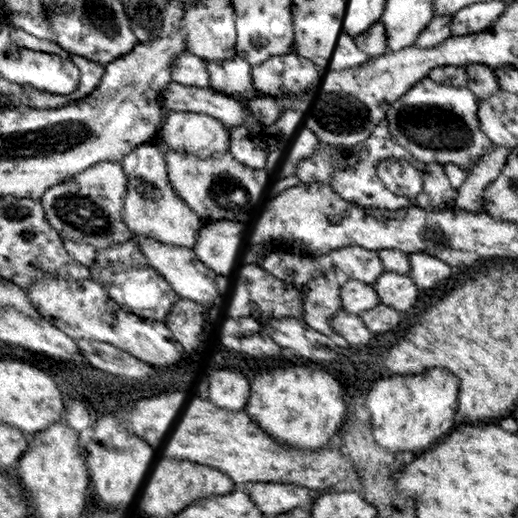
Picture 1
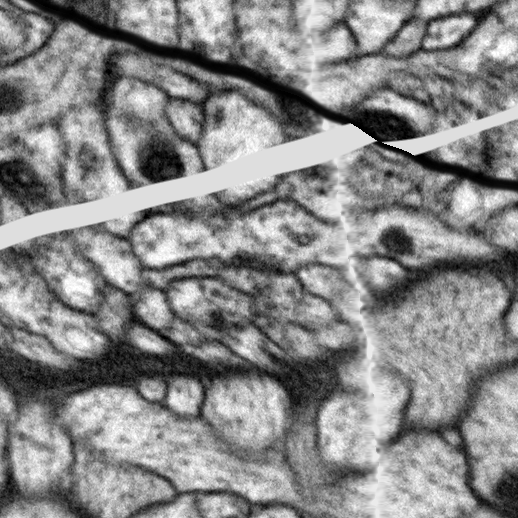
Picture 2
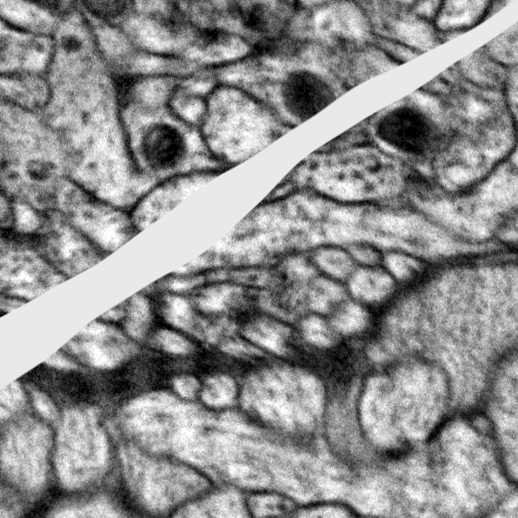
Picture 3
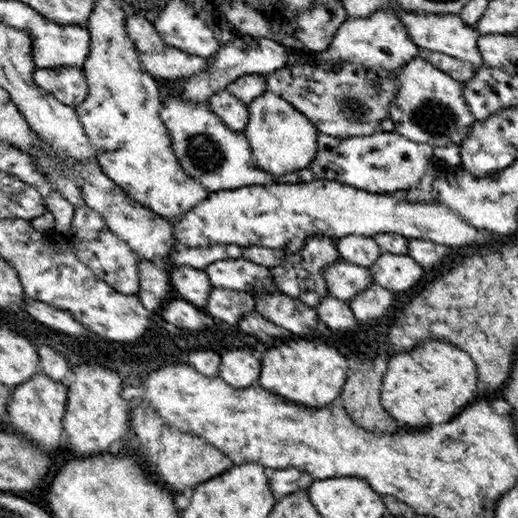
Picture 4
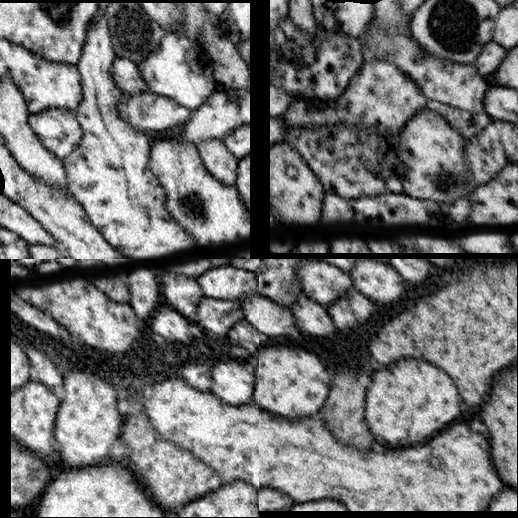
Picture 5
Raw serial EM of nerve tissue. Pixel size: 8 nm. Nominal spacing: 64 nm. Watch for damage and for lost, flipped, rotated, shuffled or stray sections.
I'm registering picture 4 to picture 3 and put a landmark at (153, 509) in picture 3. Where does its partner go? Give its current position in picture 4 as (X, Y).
(174, 487)

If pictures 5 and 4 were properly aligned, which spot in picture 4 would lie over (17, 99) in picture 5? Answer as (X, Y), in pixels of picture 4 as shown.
(23, 55)

